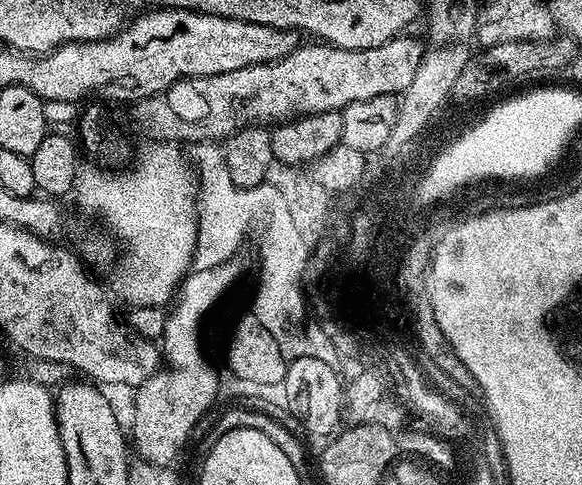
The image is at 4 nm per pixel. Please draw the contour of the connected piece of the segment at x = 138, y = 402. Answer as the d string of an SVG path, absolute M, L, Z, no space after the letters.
M232 262L220 263L217 267L212 267L211 269L203 269L192 270L188 275L185 276L180 288L179 294L176 296L175 302L172 304L173 312L170 310L168 314L165 316L165 328L163 329L163 333L161 334L161 338L159 340L159 346L163 352L164 362L167 364L162 366L161 370L156 371L153 376L151 376L147 381L143 381L140 387L136 388L135 394L137 395L133 399L133 435L131 431L131 439L135 441L135 445L140 453L138 455L142 460L146 462L151 462L156 464L157 466L168 466L172 464L173 459L176 457L179 449L184 445L185 442L189 439L189 434L193 431L193 426L196 425L197 422L200 421L201 418L205 415L205 410L208 409L209 406L212 405L213 402L217 399L217 371L215 368L209 364L209 359L205 356L205 351L201 348L201 322L204 321L205 318L209 315L209 310L212 309L213 306L216 305L217 302L220 301L221 298L224 297L225 294L229 291L229 286L232 285L233 282L237 279L237 271L233 268L234 264Z

